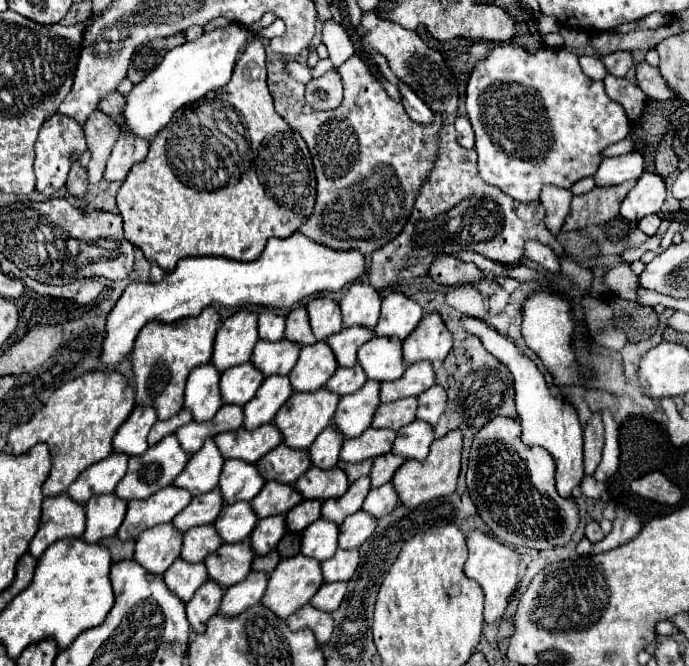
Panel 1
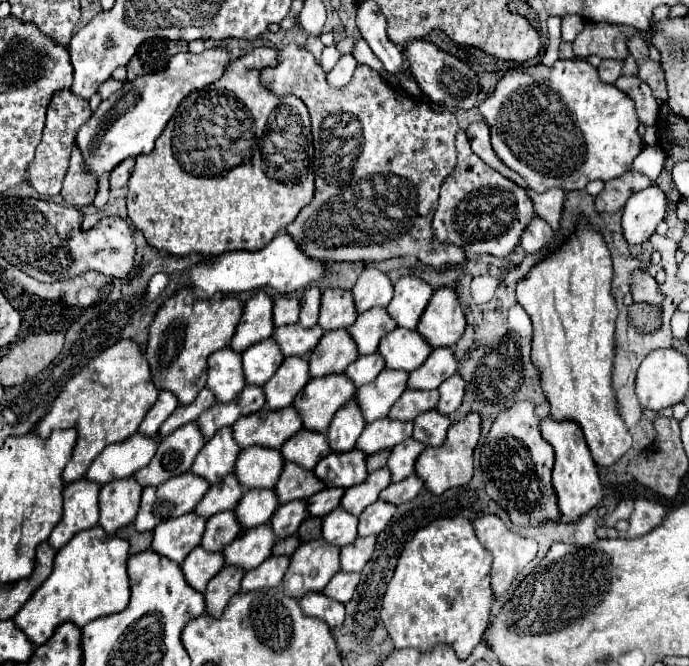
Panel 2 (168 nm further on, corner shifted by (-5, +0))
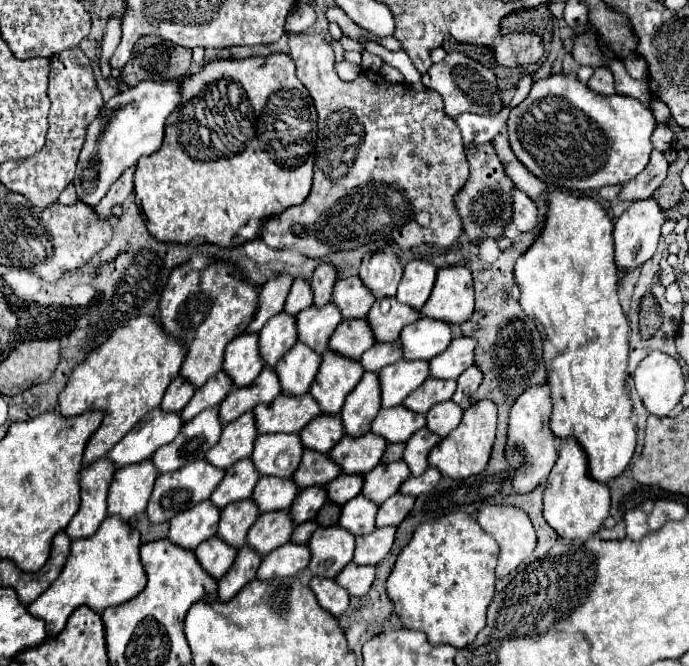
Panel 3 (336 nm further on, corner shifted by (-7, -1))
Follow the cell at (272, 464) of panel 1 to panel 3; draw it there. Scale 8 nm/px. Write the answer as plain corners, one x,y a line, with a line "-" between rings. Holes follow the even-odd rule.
318,415
300,431
300,441
304,449
312,449
318,453
328,453
340,439
344,437
344,429
340,423
340,417
330,415

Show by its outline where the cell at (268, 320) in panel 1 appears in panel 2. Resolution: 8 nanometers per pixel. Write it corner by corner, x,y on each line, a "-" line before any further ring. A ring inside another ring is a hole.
278,298
274,302
274,326
288,326
298,320
300,300
298,298

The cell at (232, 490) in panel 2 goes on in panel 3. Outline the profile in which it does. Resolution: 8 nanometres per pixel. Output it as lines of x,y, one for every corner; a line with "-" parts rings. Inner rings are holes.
242,459
240,463
234,463
234,467
230,467
226,471
224,479
214,489
210,501
218,509
224,509
228,503
250,499
252,489
254,489
258,479
260,479
260,475
256,475
256,469
252,467
252,461
250,459

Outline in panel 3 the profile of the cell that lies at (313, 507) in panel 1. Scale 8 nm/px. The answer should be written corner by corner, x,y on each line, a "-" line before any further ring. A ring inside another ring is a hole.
338,475
338,479
328,483
328,487
326,487
328,501
342,507
344,503
348,503
350,499
354,499
360,493
360,487
362,487
362,477

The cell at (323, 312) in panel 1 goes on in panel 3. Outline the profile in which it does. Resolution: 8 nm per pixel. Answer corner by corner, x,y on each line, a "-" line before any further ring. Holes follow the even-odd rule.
348,277
334,285
332,303
340,309
342,319
362,319
368,315
374,299
360,283
360,277

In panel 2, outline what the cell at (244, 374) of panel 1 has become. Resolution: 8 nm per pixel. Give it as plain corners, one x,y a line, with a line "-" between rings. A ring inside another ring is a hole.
266,338
266,342
258,342
250,346
250,350
244,350
242,364
244,364
244,376
246,384
264,386
272,374
282,364
284,354
274,346
274,338

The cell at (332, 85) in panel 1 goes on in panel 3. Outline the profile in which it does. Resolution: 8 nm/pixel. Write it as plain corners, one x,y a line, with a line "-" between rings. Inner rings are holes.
340,61
340,63
336,63
336,73
344,81
354,81
358,77
358,73
360,73
360,67
356,67
356,65
348,63
348,61

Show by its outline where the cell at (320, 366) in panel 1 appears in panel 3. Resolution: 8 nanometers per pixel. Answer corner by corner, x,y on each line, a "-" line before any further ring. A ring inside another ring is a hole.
364,319
342,321
328,341
330,351
354,361
358,361
360,355
368,351
368,347
372,345
374,345
372,331
368,331
368,323
364,323

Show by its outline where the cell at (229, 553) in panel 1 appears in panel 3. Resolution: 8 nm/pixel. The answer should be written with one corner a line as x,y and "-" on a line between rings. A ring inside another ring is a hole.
274,511
262,515
262,535
258,529
250,527
248,531
248,547
252,547
258,555
268,555
276,547
284,545
294,531
292,519
288,519
288,511

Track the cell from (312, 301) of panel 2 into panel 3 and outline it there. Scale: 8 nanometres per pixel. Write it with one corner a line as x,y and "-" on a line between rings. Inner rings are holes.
332,265
316,267
312,281
310,281
310,287
314,293
314,307
324,307
330,301
334,283
336,283
336,271

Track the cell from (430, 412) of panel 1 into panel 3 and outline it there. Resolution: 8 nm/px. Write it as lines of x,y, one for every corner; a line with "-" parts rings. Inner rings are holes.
472,365
470,369
466,369
460,377
458,377
458,387
452,395
452,401
458,403
460,407
466,407
470,397
474,395
474,391
478,389
478,385
482,383
482,373
476,365

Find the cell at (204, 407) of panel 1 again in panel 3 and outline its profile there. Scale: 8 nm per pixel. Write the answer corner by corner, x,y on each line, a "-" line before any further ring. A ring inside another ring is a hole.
242,333
228,343
224,353
224,373
232,379
234,387
248,387
262,371
260,355
256,351
256,335

